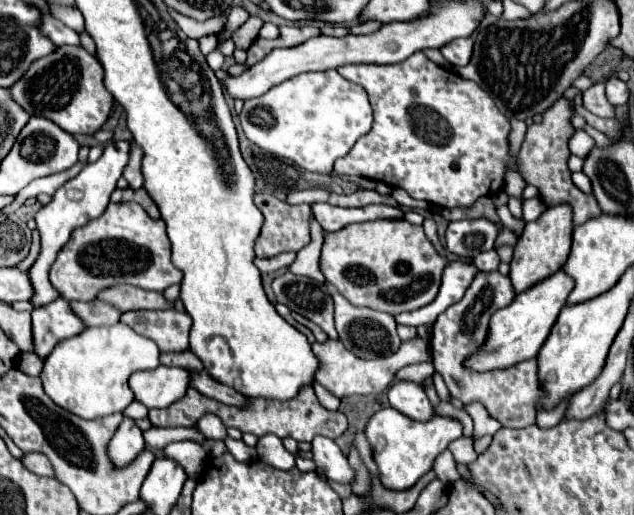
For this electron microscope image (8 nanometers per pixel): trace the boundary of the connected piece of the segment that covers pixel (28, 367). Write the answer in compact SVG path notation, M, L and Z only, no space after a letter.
M19 353L19 361L17 361L17 369L21 373L27 375L39 375L43 367L43 361L35 355L35 353Z

